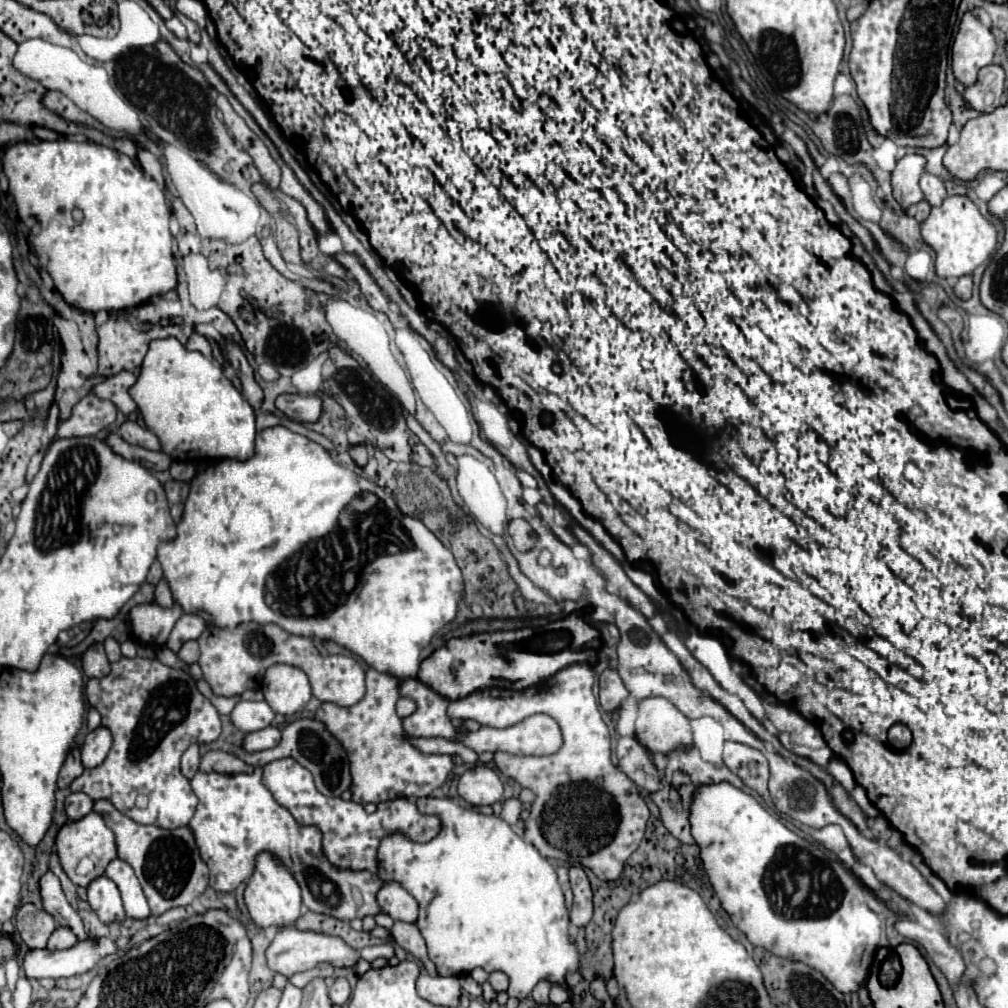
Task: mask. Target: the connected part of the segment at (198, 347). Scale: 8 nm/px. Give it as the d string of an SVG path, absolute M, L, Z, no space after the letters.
M192 333L192 337L190 337L188 343L186 343L186 349L188 349L188 351L198 351L198 353L202 353L206 359L212 359L210 343L206 341L206 337L202 337L202 335L198 335L198 333Z

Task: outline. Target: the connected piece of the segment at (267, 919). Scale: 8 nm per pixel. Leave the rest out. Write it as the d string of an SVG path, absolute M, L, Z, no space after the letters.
M270 853L258 855L254 875L250 877L250 883L248 883L246 891L244 891L244 901L246 901L246 907L250 911L250 917L262 929L272 927L272 925L276 925L276 927L290 927L302 915L300 887L294 881L294 877L290 875L290 871L280 867L280 865L276 865L276 863L278 863L276 857L270 855Z

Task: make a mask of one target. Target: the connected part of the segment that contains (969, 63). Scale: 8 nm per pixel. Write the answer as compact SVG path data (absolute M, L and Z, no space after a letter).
M966 13L960 21L954 47L952 47L952 71L954 77L970 87L978 81L978 71L992 63L996 41L988 27L984 27L976 15Z

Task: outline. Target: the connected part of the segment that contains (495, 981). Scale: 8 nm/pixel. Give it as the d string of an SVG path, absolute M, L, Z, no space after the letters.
M494 971L494 973L490 975L490 985L494 987L494 991L496 991L496 993L502 993L502 991L506 991L506 989L508 989L508 977L506 977L504 973Z

